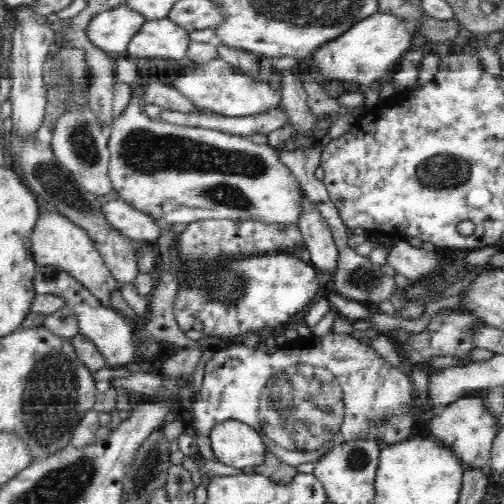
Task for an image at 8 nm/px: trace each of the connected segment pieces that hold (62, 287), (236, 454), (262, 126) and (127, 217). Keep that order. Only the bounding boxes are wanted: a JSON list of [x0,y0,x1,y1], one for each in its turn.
[[33,266,134,367],[209,422,266,469],[158,106,288,137],[102,198,162,243]]

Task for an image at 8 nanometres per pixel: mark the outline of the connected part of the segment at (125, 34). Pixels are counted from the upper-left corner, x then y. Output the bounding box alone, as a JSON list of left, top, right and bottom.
[85,4,144,53]

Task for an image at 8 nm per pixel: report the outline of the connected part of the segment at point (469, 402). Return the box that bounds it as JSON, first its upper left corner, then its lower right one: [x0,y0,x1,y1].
[425,396,497,469]

